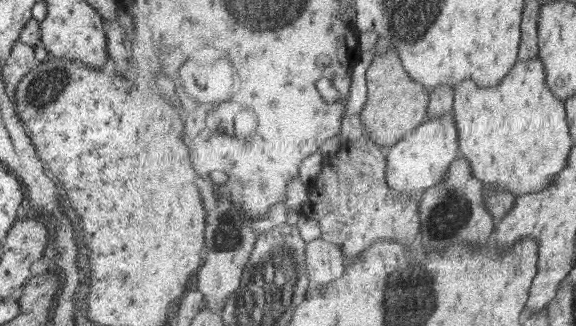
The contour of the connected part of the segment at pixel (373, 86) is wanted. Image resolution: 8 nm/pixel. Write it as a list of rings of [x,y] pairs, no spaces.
[[[389,45],[385,52],[374,55],[366,70],[366,86],[367,101],[360,113],[362,129],[386,150],[428,121],[431,91],[410,77],[396,46]]]

